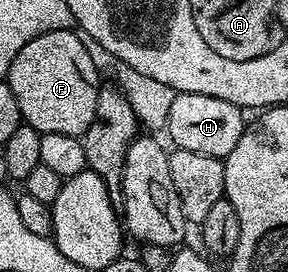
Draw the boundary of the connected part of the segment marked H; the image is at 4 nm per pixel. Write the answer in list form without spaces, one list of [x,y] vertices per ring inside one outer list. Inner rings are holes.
[[[178,93],[168,112],[164,128],[170,134],[173,146],[177,149],[192,149],[192,153],[204,153],[204,157],[216,157],[225,160],[232,149],[236,149],[236,141],[240,141],[247,120],[242,119],[243,108],[235,103],[224,101],[220,97],[208,97],[204,93]]]

